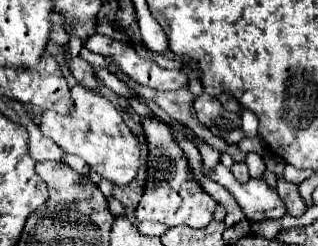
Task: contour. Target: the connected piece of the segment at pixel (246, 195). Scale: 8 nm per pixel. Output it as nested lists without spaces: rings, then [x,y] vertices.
[[[218,163],[214,169],[202,167],[202,173],[206,179],[220,183],[236,199],[244,217],[250,223],[284,217],[284,205],[276,189],[270,189],[262,179],[250,179],[246,183],[240,183],[222,163]]]

